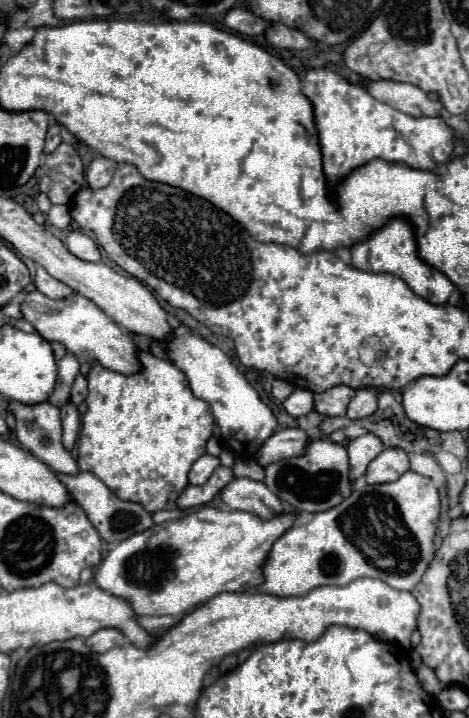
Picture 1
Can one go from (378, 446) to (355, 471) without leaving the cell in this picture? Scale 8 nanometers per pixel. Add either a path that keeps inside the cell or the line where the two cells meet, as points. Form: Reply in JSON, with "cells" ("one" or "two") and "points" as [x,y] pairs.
{"cells":"one","points":[[363,442]]}

